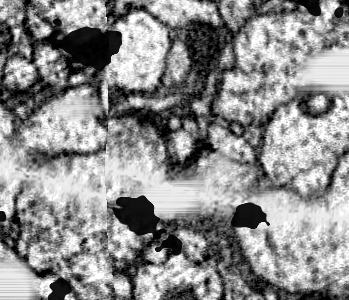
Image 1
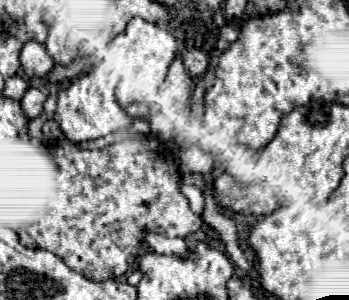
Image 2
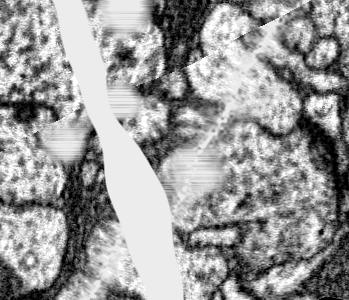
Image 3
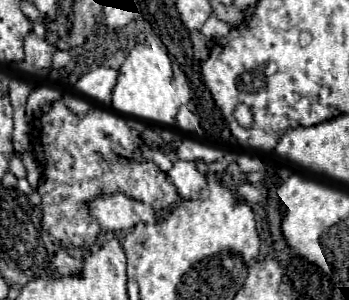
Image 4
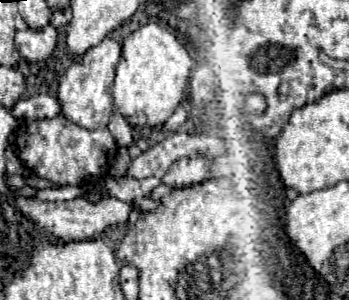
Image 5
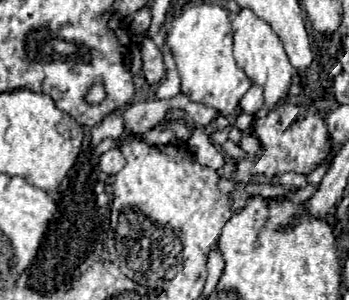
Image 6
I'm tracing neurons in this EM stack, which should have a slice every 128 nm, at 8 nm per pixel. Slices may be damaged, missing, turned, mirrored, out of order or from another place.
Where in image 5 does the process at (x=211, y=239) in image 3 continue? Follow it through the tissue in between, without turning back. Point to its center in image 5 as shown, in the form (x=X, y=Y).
(x=80, y=221)

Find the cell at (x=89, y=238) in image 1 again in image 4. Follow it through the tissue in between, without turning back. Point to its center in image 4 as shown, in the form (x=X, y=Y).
(x=94, y=155)

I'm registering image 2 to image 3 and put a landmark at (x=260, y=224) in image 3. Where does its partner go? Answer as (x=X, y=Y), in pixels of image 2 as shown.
(x=96, y=222)

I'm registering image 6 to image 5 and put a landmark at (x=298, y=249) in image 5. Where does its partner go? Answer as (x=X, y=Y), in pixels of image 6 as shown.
(x=58, y=246)

